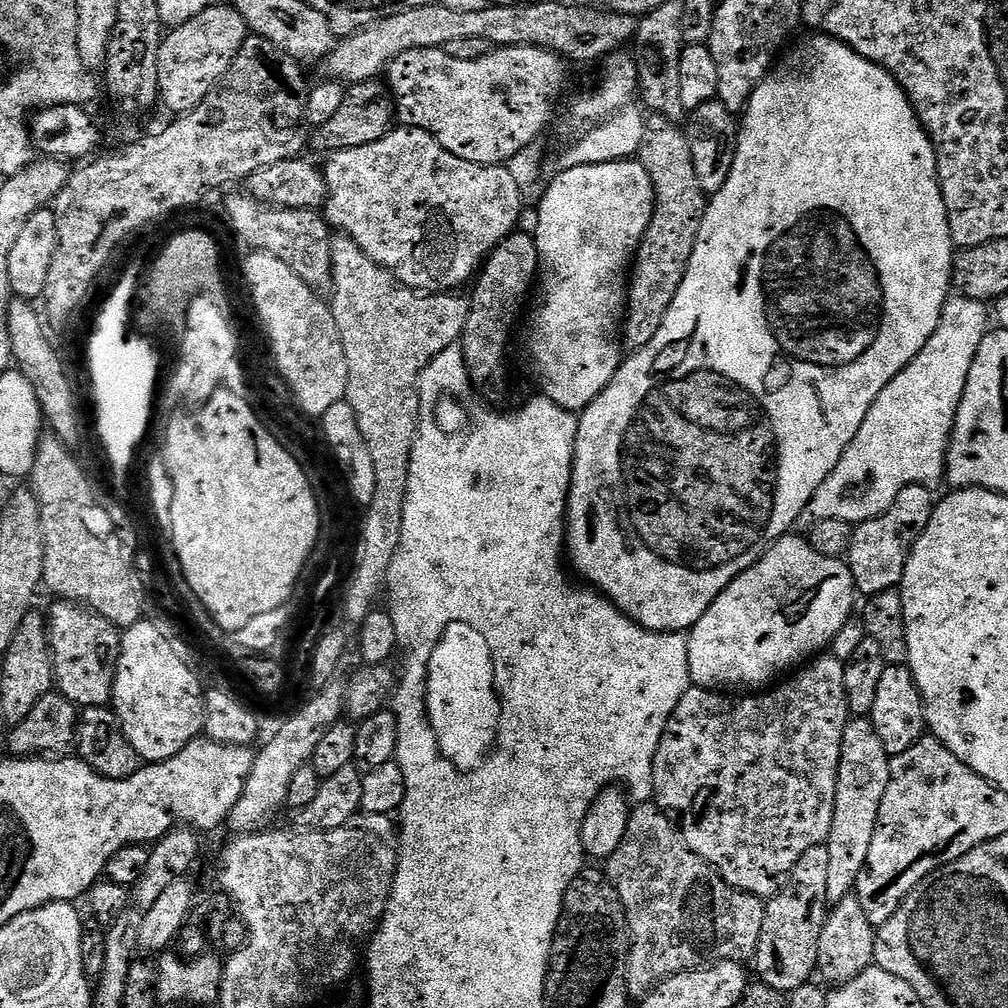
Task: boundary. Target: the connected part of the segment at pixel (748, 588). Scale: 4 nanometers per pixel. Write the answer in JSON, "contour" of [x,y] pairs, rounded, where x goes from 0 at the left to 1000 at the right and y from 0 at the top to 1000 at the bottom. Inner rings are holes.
{"contour":[[[783,530],[775,532],[774,535],[751,556],[746,563],[740,563],[739,567],[731,572],[722,583],[712,589],[710,595],[707,596],[700,607],[696,609],[695,615],[682,628],[683,664],[685,665],[687,679],[691,683],[700,683],[711,688],[742,688],[747,685],[761,684],[763,680],[767,678],[765,675],[768,674],[769,671],[775,670],[774,672],[777,672],[779,669],[785,668],[791,661],[797,660],[799,656],[809,652],[811,649],[816,648],[818,644],[824,640],[825,634],[831,629],[831,625],[835,625],[835,621],[846,610],[845,594],[850,594],[850,591],[851,588],[849,586],[849,578],[845,572],[845,566],[841,564],[841,561],[836,555],[812,550],[812,546],[808,546],[805,539],[803,539],[797,531]]]}

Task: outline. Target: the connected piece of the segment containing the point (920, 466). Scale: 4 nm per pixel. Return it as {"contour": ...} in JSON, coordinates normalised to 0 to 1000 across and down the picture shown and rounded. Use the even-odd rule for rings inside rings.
{"contour":[[[941,293],[927,331],[919,339],[919,343],[915,343],[913,350],[877,384],[875,391],[871,391],[851,427],[850,434],[837,447],[837,453],[792,512],[789,520],[791,527],[803,527],[812,517],[837,516],[846,522],[856,520],[859,516],[866,516],[876,508],[881,508],[887,494],[891,494],[891,490],[899,482],[927,484],[933,476],[936,477],[940,453],[938,434],[942,433],[943,424],[946,423],[947,412],[950,411],[950,403],[954,399],[958,377],[967,352],[970,351],[971,341],[982,328],[982,310],[976,306],[979,305],[973,299],[964,298],[961,294]]]}

